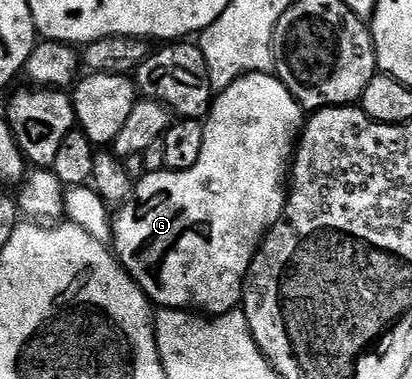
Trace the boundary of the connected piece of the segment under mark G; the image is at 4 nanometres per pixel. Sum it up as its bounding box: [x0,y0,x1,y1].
[111,74,307,317]

